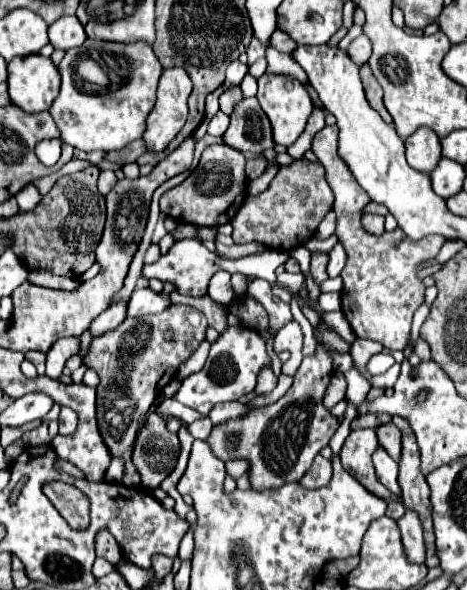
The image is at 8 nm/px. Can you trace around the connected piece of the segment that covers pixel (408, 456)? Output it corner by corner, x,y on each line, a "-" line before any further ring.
394,416
392,422
402,432
402,460
400,460
400,474
398,474
402,500
406,510
414,510
420,516
420,522
424,528
424,542
426,542
426,566
438,566
434,532
432,532
430,490
424,480
424,474
420,472
420,450
416,444
416,436
404,418

